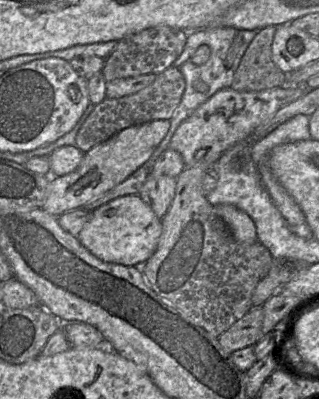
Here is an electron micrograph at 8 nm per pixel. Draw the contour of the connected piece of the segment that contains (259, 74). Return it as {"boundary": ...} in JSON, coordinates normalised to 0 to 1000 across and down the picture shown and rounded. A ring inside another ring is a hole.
{"boundary":[[[840,65],[809,75],[803,90],[781,110],[743,170],[721,218],[740,228],[818,228],[865,218],[928,218],[947,211],[903,211],[897,188],[884,180],[853,148],[853,105],[865,65]]]}

